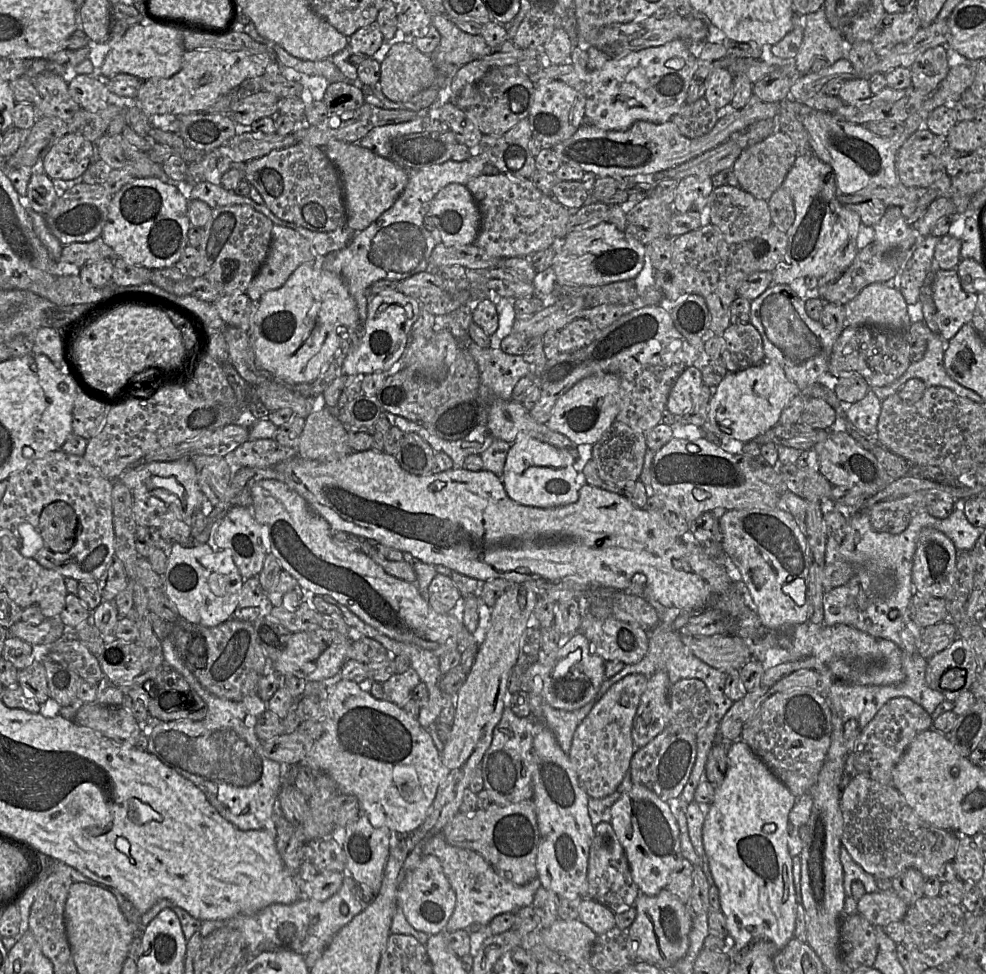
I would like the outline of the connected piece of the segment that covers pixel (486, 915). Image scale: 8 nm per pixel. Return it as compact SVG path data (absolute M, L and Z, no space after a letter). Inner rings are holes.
M442 833L428 840L423 855L435 856L456 896L455 909L445 927L446 932L468 929L476 925L488 926L497 915L532 905L534 895L541 887L536 877L525 885L517 885L499 874L480 854L469 849L452 846Z

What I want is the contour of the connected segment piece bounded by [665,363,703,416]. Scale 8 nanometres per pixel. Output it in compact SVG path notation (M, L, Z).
M700 363L686 368L672 386L665 409L675 416L684 414L691 405L693 394L702 384Z

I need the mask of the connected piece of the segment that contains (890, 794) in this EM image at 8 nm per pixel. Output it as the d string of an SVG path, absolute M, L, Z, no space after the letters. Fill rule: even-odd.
M858 773L843 787L840 808L843 817L842 845L858 865L875 877L892 879L907 868L919 870L925 878L935 877L948 860L955 859L958 835L925 822L908 806L893 785L881 784L868 773Z

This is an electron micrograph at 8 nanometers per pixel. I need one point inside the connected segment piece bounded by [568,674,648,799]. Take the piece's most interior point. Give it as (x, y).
(602, 748)

